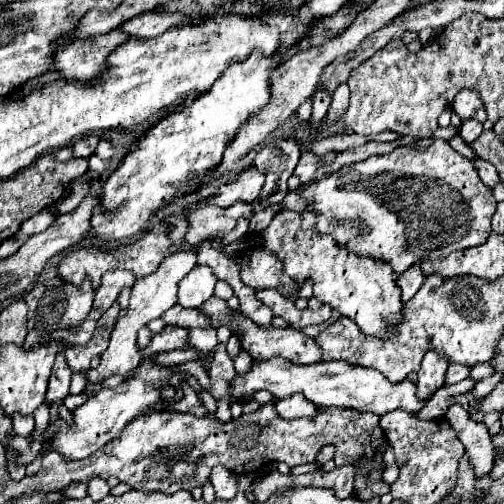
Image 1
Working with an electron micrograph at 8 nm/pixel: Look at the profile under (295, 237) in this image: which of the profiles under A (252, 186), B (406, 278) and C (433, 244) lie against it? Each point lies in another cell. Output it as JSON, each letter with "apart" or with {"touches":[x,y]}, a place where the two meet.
{"A":"apart","B":{"touches":[399,289]},"C":{"touches":[345,247]}}

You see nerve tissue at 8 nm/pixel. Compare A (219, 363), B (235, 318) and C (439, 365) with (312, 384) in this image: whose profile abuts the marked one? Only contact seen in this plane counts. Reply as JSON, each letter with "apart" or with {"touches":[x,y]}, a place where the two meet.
{"A":{"touches":[231,389]},"B":{"touches":[288,361]},"C":{"touches":[417,396]}}

